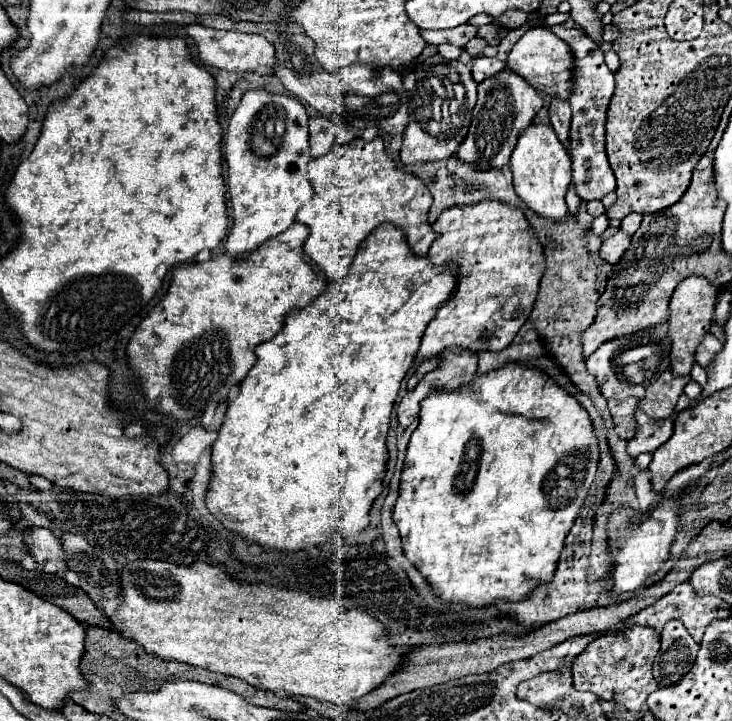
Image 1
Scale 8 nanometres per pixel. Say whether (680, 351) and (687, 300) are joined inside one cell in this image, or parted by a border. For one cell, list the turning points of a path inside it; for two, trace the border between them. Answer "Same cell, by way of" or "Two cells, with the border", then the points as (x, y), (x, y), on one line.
Same cell, by way of (676, 336)

